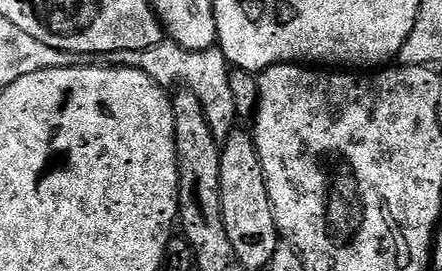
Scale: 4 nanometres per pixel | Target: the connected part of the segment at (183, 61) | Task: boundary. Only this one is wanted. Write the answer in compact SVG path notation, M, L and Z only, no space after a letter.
M164 39L143 52L111 52L106 54L105 59L113 66L141 69L164 89L170 88L173 83L184 85L187 91L195 94L199 99L210 130L220 143L226 141L228 135L235 131L239 118L236 115L235 100L230 87L231 67L227 57L218 47L207 49L205 52L191 52L181 47L176 41Z

